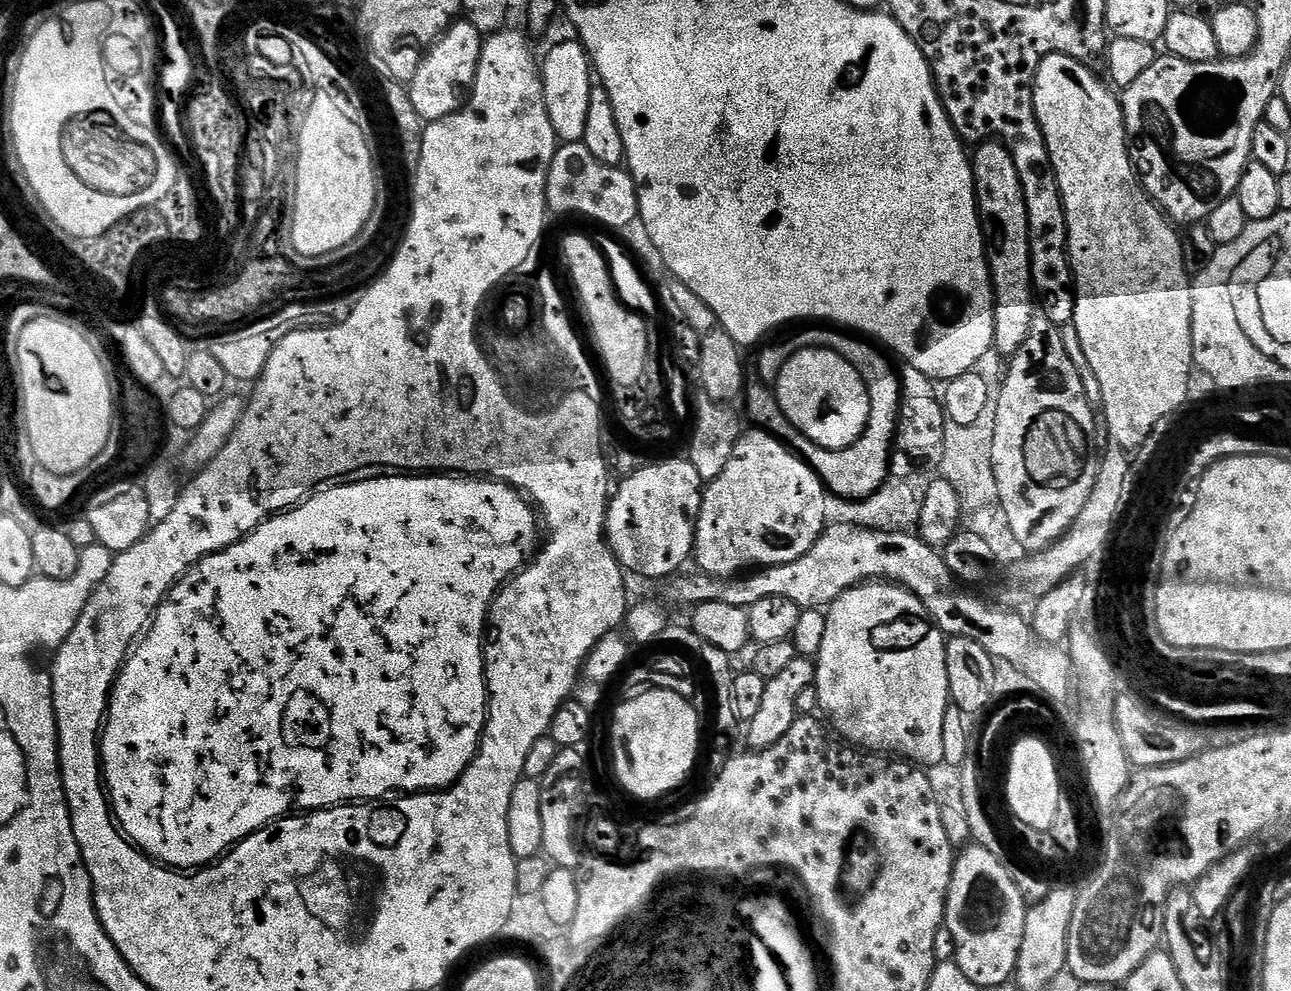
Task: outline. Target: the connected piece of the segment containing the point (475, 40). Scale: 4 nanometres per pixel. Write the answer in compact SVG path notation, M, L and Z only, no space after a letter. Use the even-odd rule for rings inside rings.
M467 18L457 19L440 35L437 40L433 40L428 52L420 60L420 65L416 68L416 73L412 76L412 86L416 90L425 90L422 93L411 93L412 100L417 104L444 104L444 106L454 106L454 88L461 84L464 88L464 82L470 82L470 76L476 76L478 70L478 62L482 54L482 46L484 45L485 37L478 30L478 26L474 26Z

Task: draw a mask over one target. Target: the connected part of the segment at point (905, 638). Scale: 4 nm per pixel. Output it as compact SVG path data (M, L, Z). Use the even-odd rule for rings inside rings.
M865 582L856 587L846 590L830 605L826 612L826 638L822 638L822 650L815 657L816 693L820 699L819 707L824 708L823 715L830 721L831 727L847 743L861 749L871 750L877 754L891 754L896 758L903 758L917 766L931 766L944 763L942 754L942 722L946 719L946 710L950 703L948 695L948 671L946 670L946 650L948 645L941 628L933 621L932 616L922 606L920 599L909 592L907 588L891 582Z

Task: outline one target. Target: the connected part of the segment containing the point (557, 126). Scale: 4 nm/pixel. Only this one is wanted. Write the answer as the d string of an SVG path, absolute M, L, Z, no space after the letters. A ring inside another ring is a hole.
M571 39L554 45L542 56L540 77L546 114L550 114L550 126L554 126L557 141L579 144L586 134L586 113L590 107L590 94L594 87L594 69L584 45L579 39Z

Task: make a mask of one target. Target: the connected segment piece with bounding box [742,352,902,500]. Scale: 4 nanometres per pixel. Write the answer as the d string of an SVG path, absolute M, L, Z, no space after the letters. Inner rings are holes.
M876 352L873 355L866 354L860 360L853 361L854 370L862 378L862 382L868 385L868 397L870 398L870 418L868 425L862 430L862 434L853 444L842 450L830 450L818 446L810 438L806 438L786 418L782 406L778 402L775 391L769 385L760 380L756 370L749 371L744 381L742 401L748 416L753 420L757 429L769 432L774 439L781 444L788 445L805 464L816 471L816 475L825 486L825 489L833 497L842 500L860 500L863 496L869 496L879 490L890 479L890 472L894 464L894 445L896 443L896 424L900 421L900 378L897 369L892 369L892 364L886 357Z

